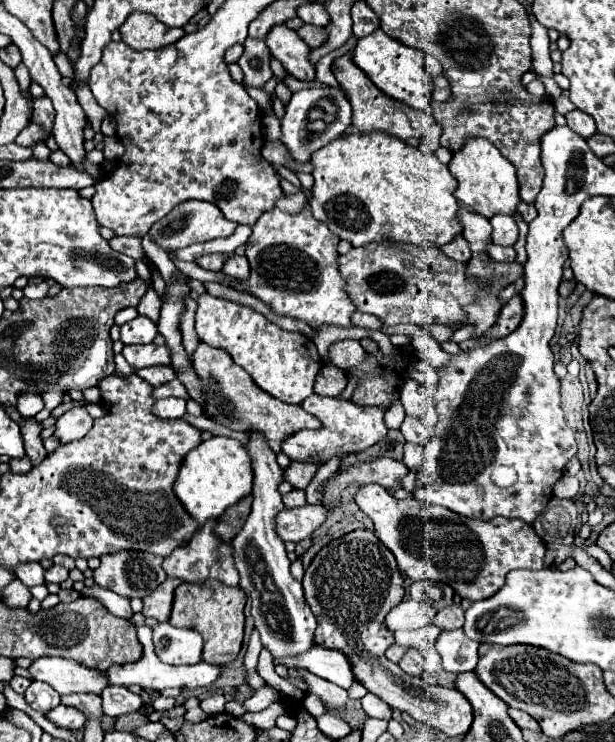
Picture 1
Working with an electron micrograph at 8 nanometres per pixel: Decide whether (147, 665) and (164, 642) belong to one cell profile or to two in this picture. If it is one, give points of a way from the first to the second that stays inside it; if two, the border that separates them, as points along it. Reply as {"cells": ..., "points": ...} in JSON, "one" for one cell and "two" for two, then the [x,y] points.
{"cells":"two","points":[[153,629],[153,643],[161,661],[167,662],[169,665],[183,666],[196,665],[202,660]]}

